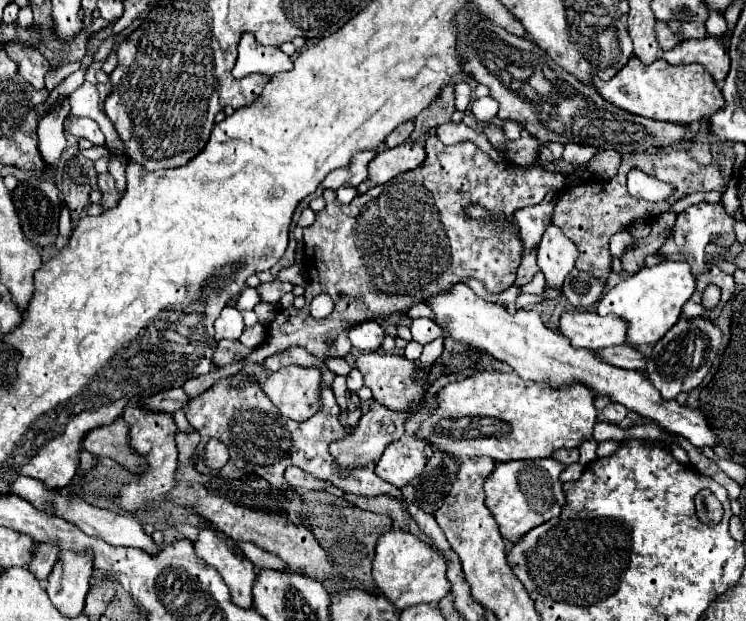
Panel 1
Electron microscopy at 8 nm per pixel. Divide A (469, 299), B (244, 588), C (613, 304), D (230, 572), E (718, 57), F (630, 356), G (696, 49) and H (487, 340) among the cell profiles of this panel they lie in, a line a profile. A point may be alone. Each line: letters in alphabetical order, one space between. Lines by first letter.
A H
B D
C
E G
F

